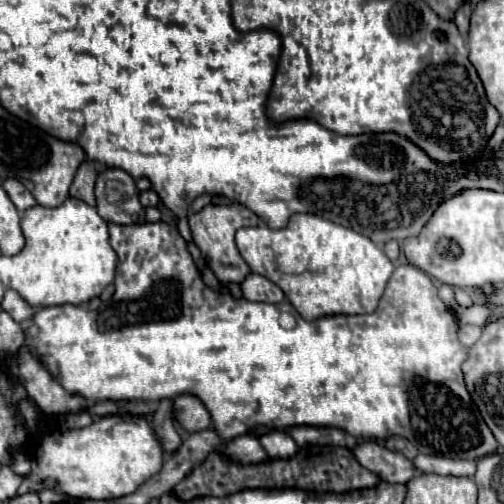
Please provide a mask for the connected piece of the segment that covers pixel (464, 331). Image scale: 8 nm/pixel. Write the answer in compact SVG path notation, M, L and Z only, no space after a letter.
M473 324L461 326L461 328L459 328L459 340L461 340L465 346L473 346L473 344L479 340L481 332L483 332L481 326L473 326Z

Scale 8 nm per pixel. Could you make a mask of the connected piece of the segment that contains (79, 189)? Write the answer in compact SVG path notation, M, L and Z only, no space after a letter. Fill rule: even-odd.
M83 160L83 164L77 170L77 176L71 184L71 196L77 196L81 200L85 200L87 204L95 206L95 178L97 178L97 166L91 160Z

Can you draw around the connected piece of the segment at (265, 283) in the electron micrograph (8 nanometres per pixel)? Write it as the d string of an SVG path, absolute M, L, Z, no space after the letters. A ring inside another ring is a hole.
M249 274L241 284L241 290L243 290L243 298L249 302L279 304L285 300L283 290L277 284L273 284L269 278L259 274Z

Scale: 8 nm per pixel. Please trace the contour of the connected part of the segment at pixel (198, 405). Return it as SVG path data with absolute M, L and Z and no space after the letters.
M181 394L173 400L175 418L189 432L199 432L211 426L211 414L203 406L203 402L193 394Z

